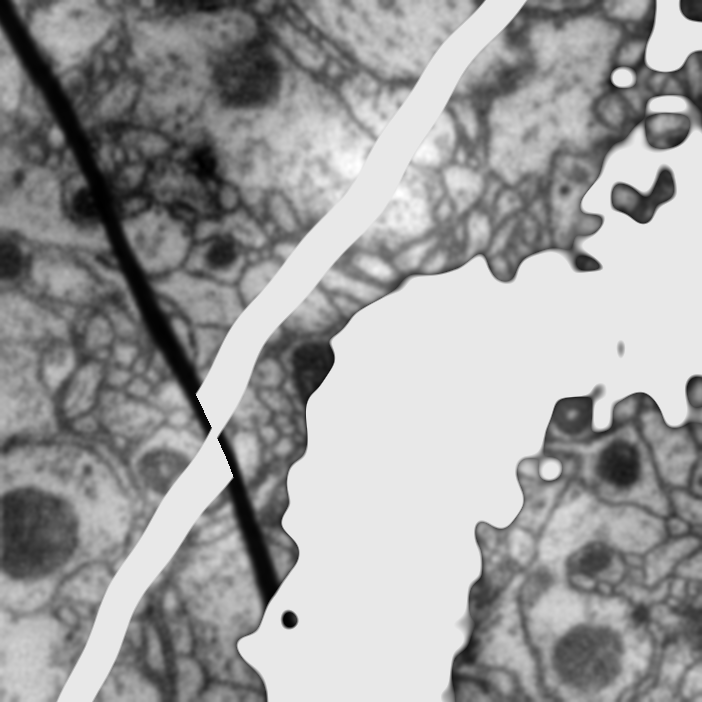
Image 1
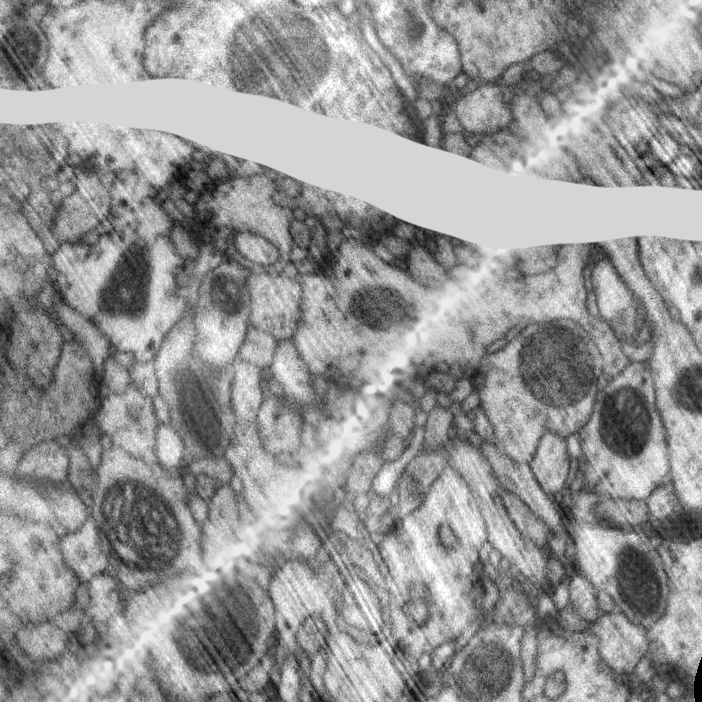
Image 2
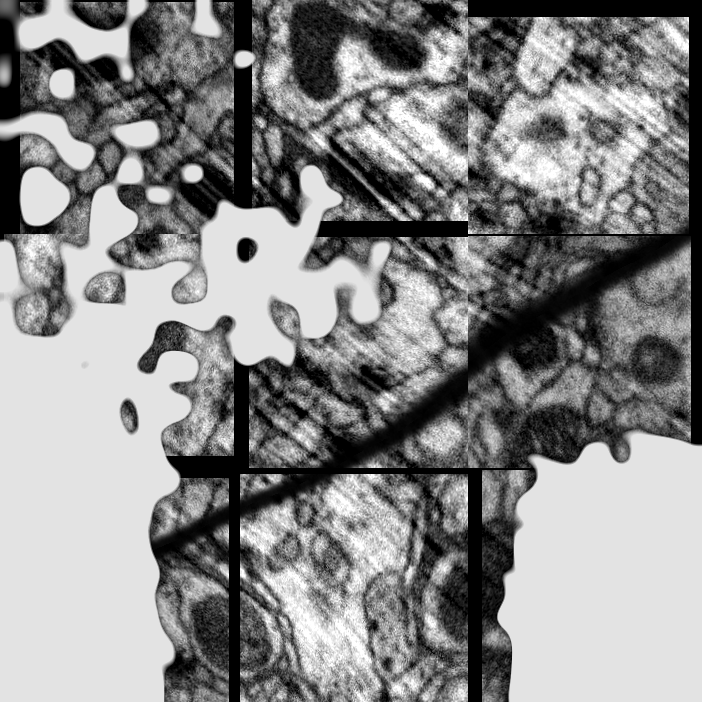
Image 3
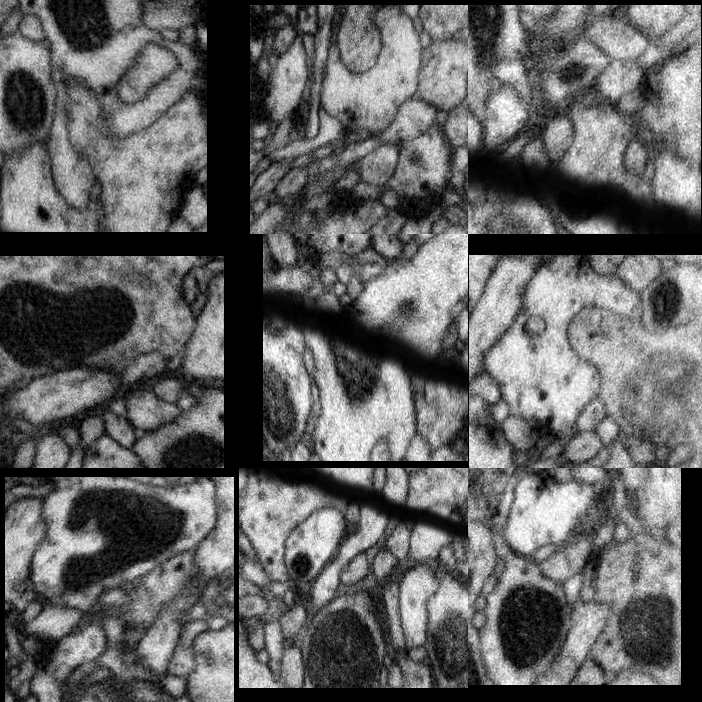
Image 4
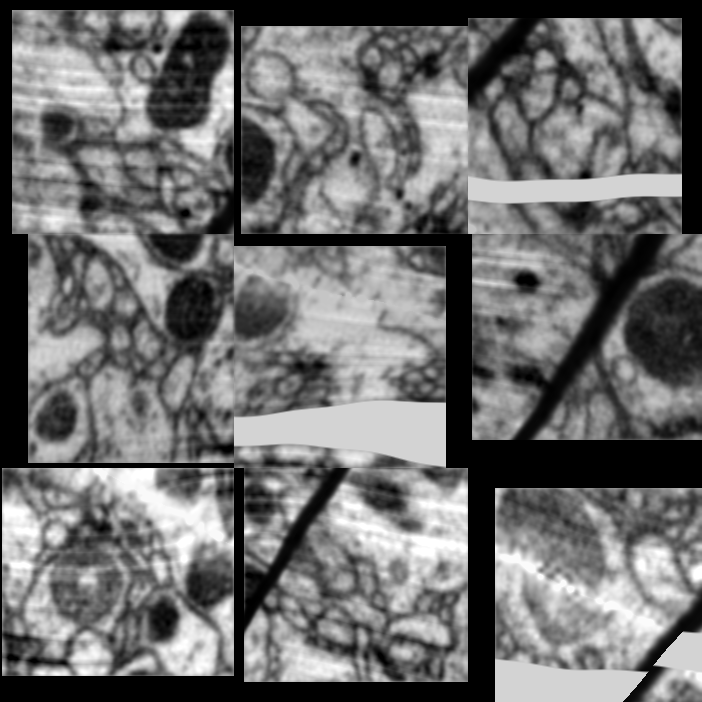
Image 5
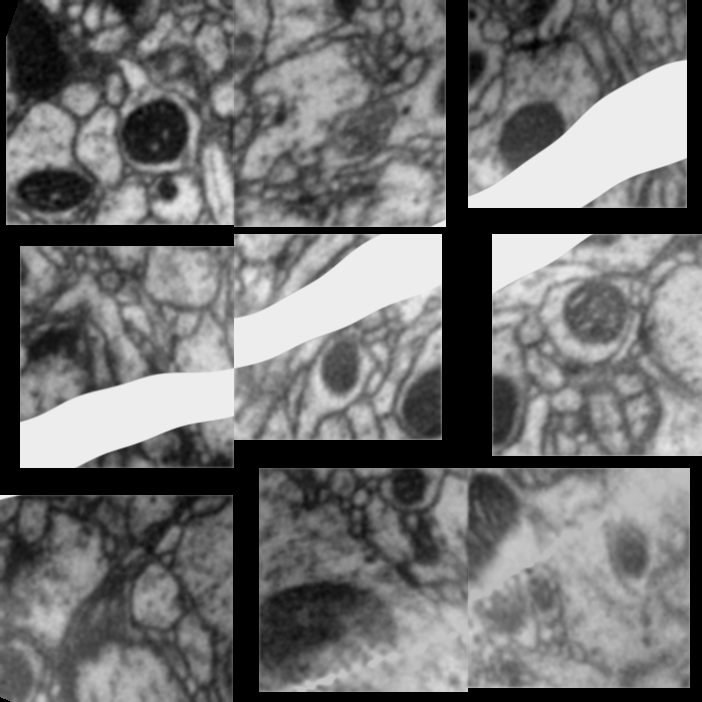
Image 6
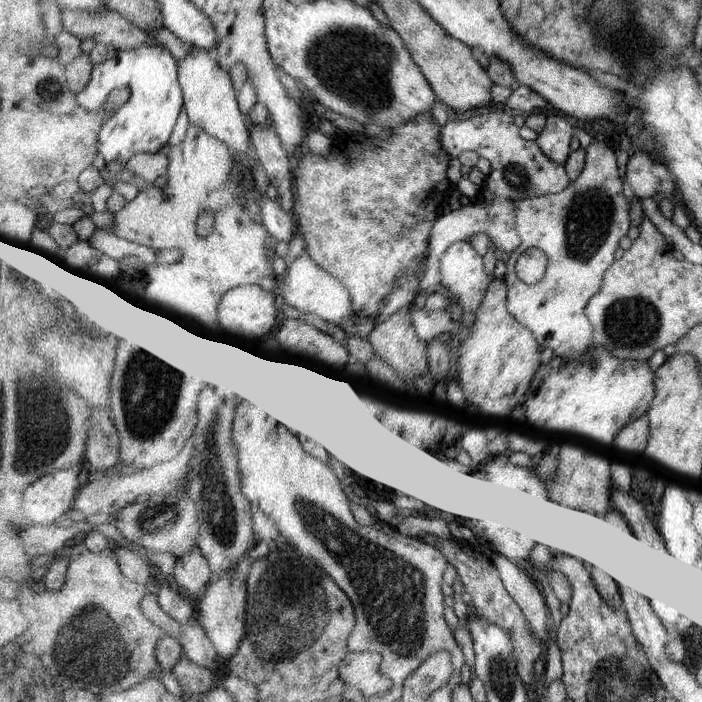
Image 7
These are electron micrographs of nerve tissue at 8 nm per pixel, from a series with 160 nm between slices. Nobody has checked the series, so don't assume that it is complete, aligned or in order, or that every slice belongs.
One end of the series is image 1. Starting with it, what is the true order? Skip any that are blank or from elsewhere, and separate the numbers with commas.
1, 6, 5, 2, 3, 4, 7

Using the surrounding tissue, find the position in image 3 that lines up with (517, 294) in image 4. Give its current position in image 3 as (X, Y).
(534, 98)

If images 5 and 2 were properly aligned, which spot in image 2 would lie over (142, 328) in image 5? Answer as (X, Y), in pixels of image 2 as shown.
(573, 582)

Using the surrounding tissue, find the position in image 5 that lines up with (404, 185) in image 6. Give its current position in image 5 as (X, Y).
(328, 85)

